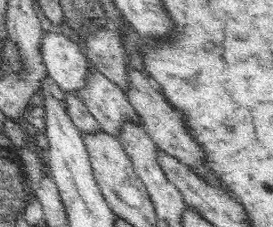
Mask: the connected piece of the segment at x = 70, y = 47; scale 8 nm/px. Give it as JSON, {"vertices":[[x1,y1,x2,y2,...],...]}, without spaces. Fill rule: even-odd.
{"vertices":[[46,31,40,39,46,71,64,92,76,95,85,87,90,63,78,43,62,33]]}

